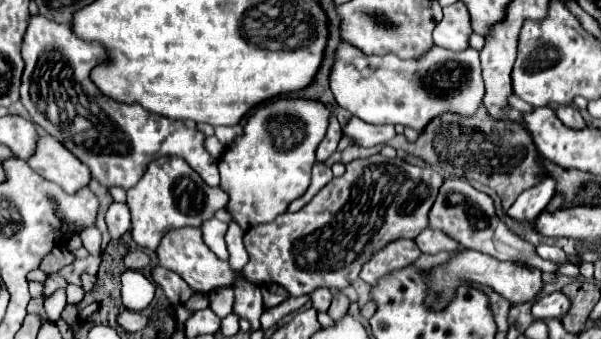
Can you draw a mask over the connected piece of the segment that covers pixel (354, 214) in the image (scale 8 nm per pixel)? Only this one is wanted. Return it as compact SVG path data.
M380 154L368 158L356 158L346 164L346 172L340 178L332 178L302 210L280 214L266 226L254 226L244 234L244 246L248 250L248 264L242 268L242 278L260 284L278 284L290 296L304 296L310 290L324 286L328 290L342 290L350 286L360 274L364 262L374 252L398 238L416 238L428 226L430 206L438 196L438 190L446 180L440 172L412 166L400 158L384 158Z

